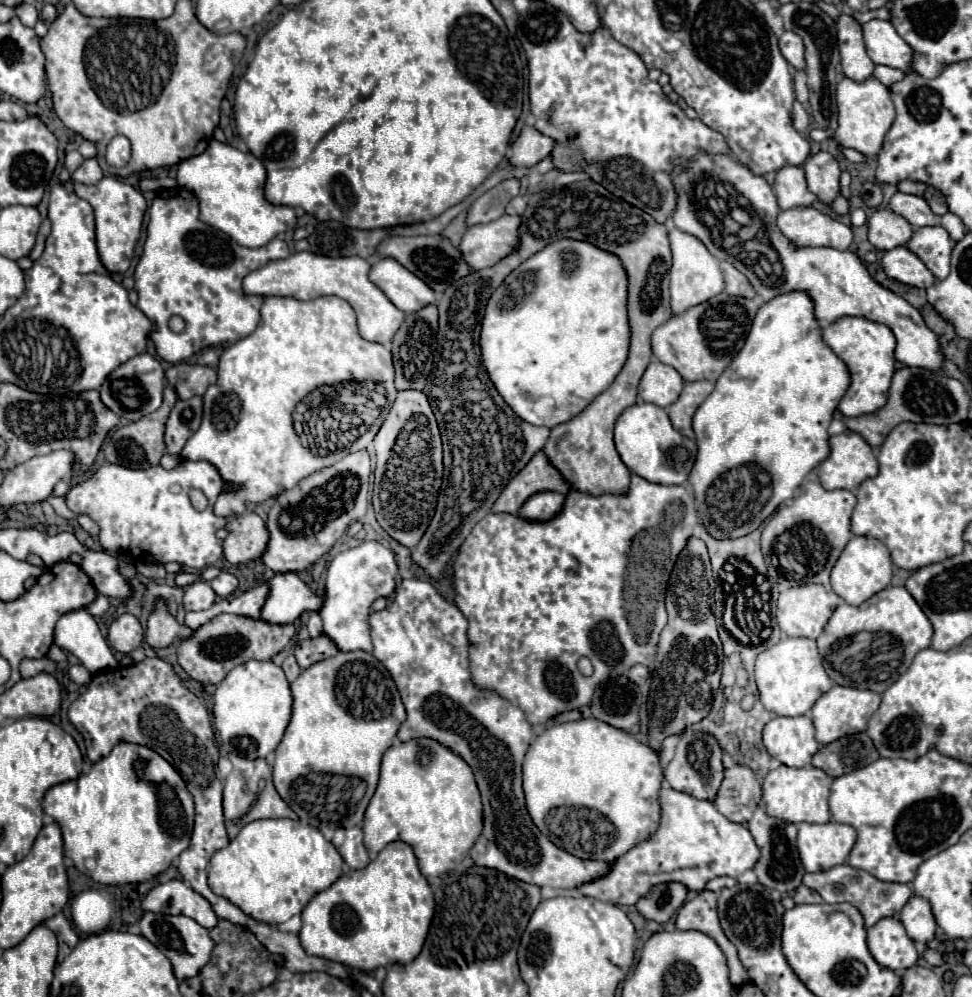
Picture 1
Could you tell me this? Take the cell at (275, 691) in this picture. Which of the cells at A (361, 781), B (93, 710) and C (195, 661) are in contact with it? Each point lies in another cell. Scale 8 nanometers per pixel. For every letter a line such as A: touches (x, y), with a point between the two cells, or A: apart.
A: touches (289, 718)
B: touches (213, 728)
C: touches (242, 664)

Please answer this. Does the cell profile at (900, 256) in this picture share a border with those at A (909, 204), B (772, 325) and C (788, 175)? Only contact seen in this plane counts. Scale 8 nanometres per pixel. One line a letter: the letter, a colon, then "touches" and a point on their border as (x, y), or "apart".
A: apart
B: apart
C: apart

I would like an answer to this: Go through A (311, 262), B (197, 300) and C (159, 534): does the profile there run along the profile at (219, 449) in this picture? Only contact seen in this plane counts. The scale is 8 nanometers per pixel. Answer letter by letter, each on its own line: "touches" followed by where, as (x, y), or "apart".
A: touches (340, 298)
B: touches (251, 332)
C: touches (222, 478)

